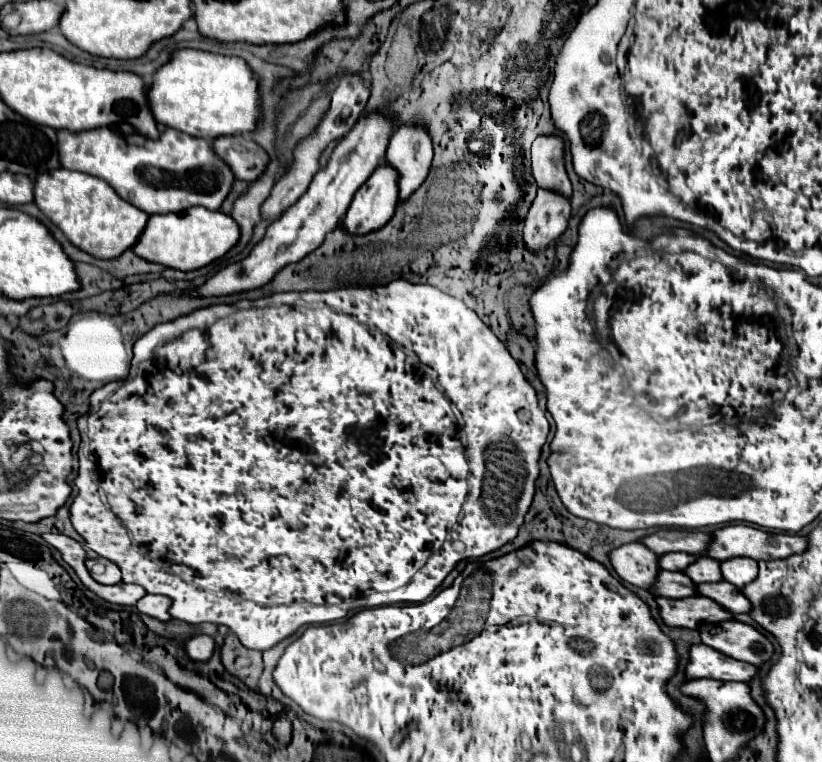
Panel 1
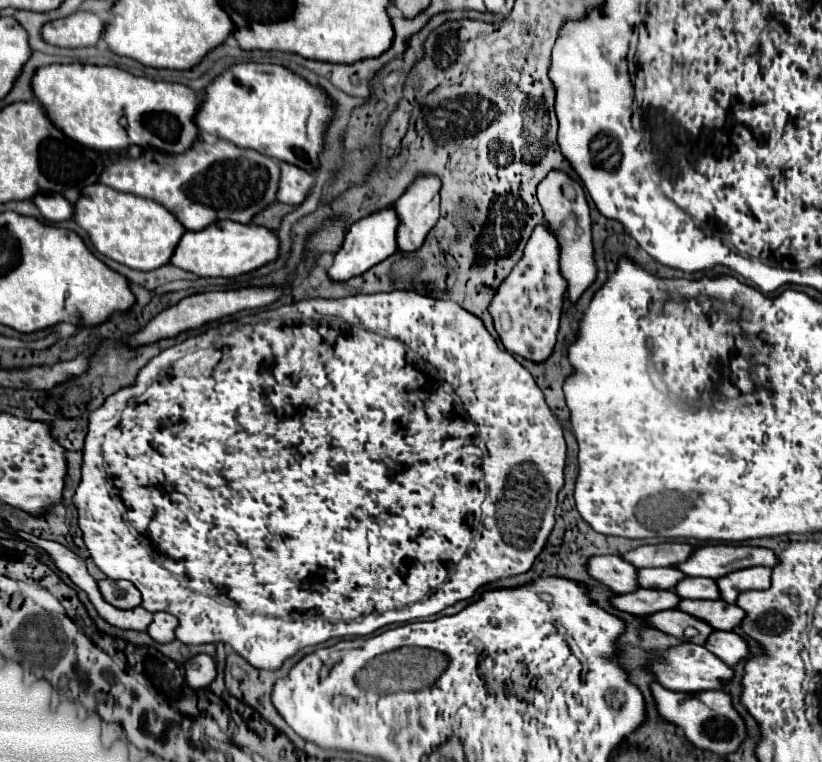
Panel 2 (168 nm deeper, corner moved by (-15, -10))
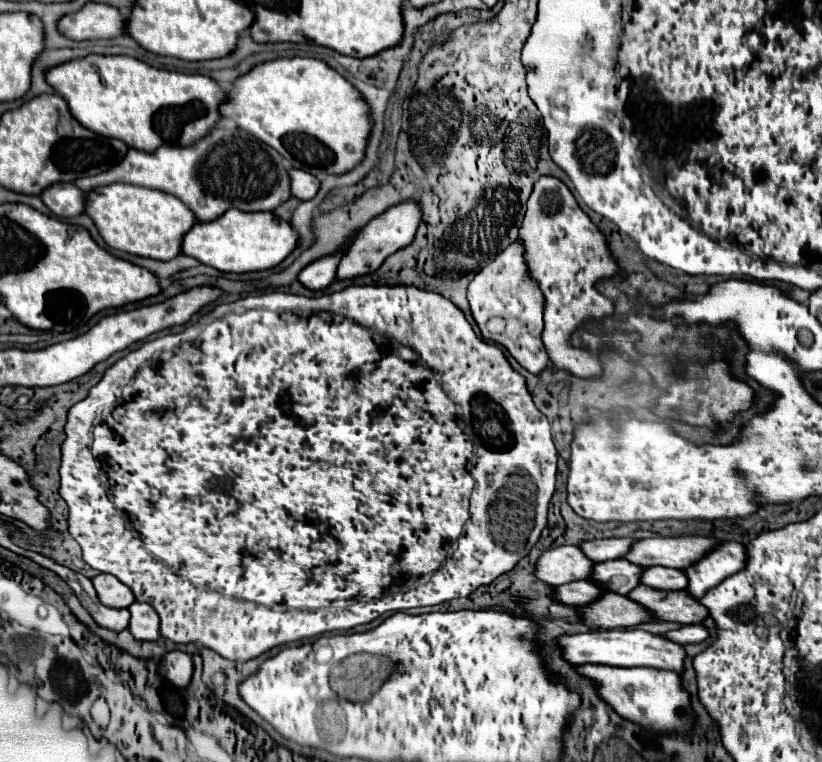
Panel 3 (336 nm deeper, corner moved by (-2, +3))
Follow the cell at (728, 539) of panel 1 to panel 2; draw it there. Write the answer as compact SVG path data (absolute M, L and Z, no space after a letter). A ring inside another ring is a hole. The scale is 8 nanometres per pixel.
M703 545L693 549L693 553L673 565L687 577L709 577L719 579L731 571L739 571L755 565L775 565L775 553L763 547L745 545Z

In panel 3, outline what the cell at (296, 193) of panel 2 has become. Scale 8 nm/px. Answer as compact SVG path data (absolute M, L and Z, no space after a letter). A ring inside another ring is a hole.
M292 168L288 170L288 176L290 176L290 192L292 196L300 198L300 200L310 200L316 196L318 192L318 178L304 172L304 170L298 170L298 168Z

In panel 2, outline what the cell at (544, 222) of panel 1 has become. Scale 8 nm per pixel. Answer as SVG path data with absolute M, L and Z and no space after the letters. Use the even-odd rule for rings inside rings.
M537 225L521 261L507 279L503 279L489 303L495 331L509 353L521 355L533 363L543 363L551 357L557 341L565 289L567 283L559 273L559 243L555 243L555 237L551 237L545 225Z

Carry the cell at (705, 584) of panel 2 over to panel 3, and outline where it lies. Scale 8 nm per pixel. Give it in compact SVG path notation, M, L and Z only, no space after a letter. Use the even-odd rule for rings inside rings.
M646 568L640 582L658 590L686 590L688 588L686 574L676 568Z

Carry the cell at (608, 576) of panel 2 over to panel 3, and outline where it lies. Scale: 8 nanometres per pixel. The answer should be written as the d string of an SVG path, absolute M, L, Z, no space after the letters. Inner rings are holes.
M558 546L546 550L538 558L536 576L552 586L562 586L576 580L590 580L594 562L588 556L582 556L578 546Z

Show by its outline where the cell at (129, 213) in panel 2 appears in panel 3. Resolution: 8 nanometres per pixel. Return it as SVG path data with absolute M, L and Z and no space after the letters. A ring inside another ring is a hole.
M108 184L86 192L84 214L92 218L110 248L154 260L178 256L182 236L196 224L196 216L176 196L130 184Z

